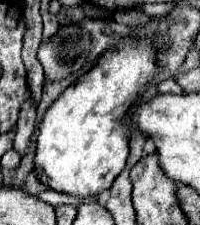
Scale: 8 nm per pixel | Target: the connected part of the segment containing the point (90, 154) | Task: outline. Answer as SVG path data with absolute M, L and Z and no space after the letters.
M125 39L113 51L103 55L101 61L89 73L79 77L71 87L67 87L43 115L33 159L37 179L57 193L75 195L81 199L107 191L115 181L115 177L123 171L125 159L129 155L129 129L125 125L125 113L137 99L139 91L143 91L153 77L155 77L155 49L151 47L149 41L141 43L135 39Z

